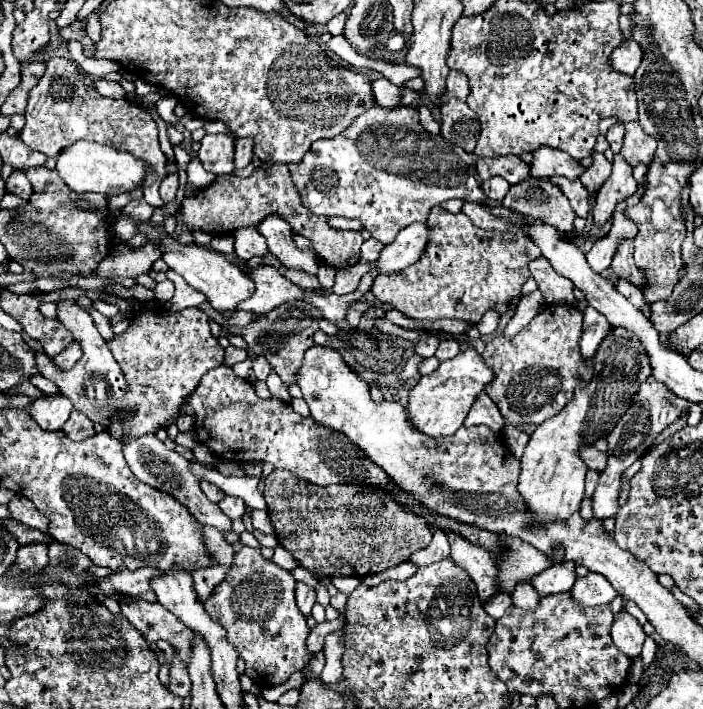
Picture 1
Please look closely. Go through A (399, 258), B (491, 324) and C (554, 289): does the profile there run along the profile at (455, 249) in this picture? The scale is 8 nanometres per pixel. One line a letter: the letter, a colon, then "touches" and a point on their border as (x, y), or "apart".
A: touches (418, 259)
B: touches (486, 311)
C: touches (529, 262)

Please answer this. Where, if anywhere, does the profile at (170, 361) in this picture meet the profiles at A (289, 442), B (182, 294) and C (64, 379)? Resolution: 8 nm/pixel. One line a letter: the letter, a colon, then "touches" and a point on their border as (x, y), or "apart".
A: touches (197, 386)
B: touches (176, 311)
C: touches (125, 379)

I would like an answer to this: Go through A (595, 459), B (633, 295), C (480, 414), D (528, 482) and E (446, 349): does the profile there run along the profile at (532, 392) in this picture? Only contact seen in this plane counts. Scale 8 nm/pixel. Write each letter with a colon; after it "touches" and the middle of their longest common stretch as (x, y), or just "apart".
A: apart
B: apart
C: touches (496, 406)
D: touches (574, 394)
E: apart

